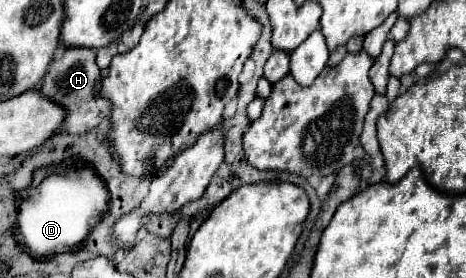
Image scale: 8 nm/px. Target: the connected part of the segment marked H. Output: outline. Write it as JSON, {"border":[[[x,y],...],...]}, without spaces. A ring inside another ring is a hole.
{"border":[[[81,47],[81,49],[65,49],[51,61],[39,91],[43,97],[51,99],[53,103],[65,109],[65,121],[61,125],[61,131],[71,135],[83,135],[95,129],[111,113],[111,103],[99,97],[99,85],[101,85],[101,69],[95,63],[95,51]]]}

